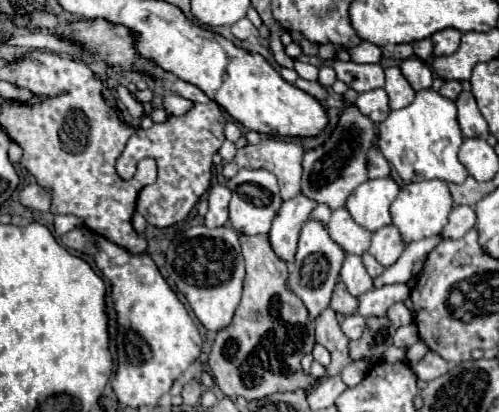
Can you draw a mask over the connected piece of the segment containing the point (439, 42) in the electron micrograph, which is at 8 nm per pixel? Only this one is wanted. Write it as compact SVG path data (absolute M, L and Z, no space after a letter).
M442 29L438 33L434 33L430 39L434 43L434 53L432 57L442 57L442 55L452 55L458 45L460 45L460 37L462 33L458 29Z

